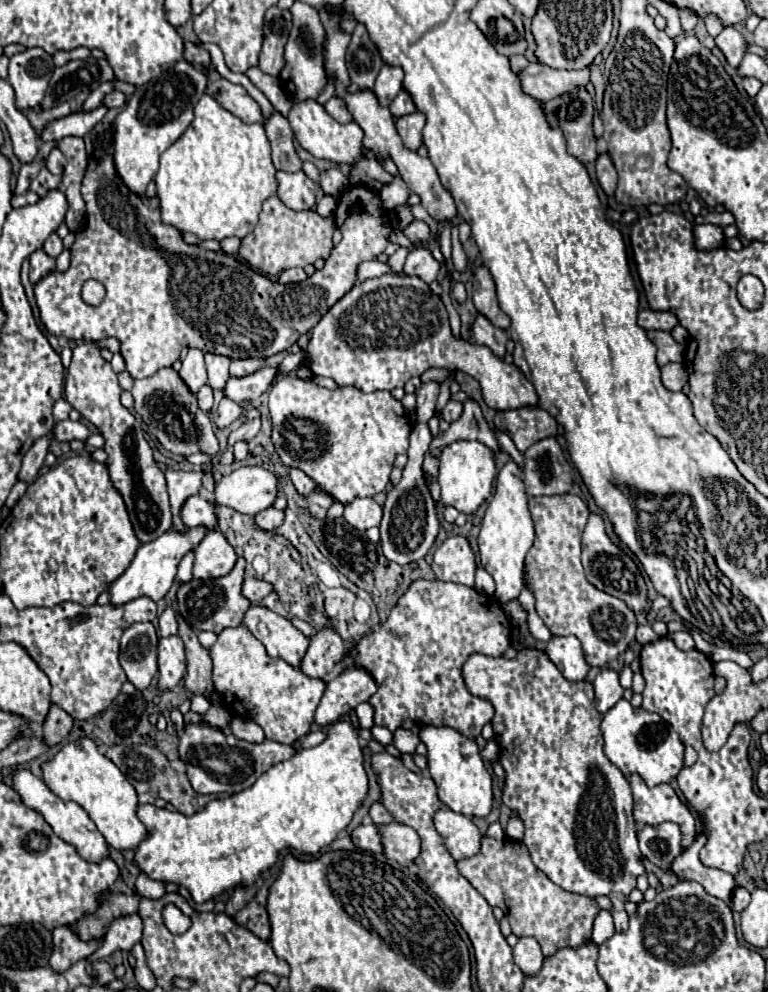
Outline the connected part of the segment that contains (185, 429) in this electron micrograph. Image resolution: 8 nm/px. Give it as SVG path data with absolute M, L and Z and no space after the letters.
M163 368L149 378L135 380L131 394L135 398L135 412L147 424L147 430L157 436L157 440L173 454L191 456L199 450L215 456L219 452L219 442L213 434L213 422L205 412L197 408L195 394L183 384L179 374L173 368Z

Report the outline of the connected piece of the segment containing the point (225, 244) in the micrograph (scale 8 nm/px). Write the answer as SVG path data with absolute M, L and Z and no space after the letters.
M225 238L223 242L221 242L221 250L225 252L225 254L231 254L235 258L238 258L239 261L242 261L246 264L246 262L240 258L238 255L239 251L239 238Z

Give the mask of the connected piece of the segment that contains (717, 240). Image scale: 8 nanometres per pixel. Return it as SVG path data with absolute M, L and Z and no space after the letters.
M695 224L693 230L695 230L695 248L697 250L715 250L715 248L723 246L723 242L725 242L721 226Z

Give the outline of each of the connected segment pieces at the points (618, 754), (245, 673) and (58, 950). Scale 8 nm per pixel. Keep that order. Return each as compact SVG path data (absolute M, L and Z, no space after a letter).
M619 700L601 722L601 730L605 736L605 756L625 774L641 774L647 786L657 786L663 782L671 782L683 768L683 742L671 726L659 718L659 714L645 712L643 708L633 708L627 700Z
M245 626L223 630L209 656L213 660L215 690L221 694L221 704L231 716L253 720L263 728L267 740L289 746L307 736L315 708L325 692L323 680L309 678L285 660L267 656L265 646Z
M59 926L53 930L53 954L49 958L49 968L53 968L55 972L65 972L75 962L93 954L99 946L101 940L83 942L69 926Z

